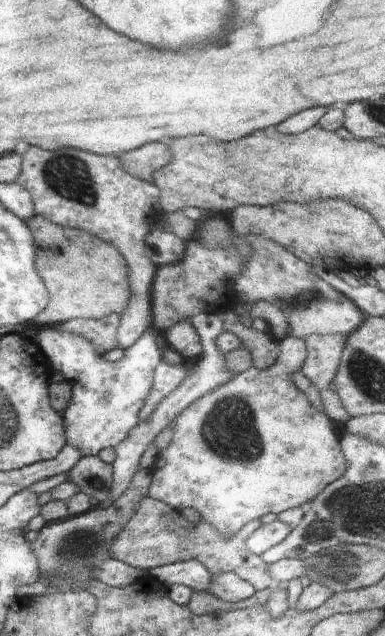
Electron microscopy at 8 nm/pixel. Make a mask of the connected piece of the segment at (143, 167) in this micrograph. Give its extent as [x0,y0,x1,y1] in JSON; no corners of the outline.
[117,142,171,182]

